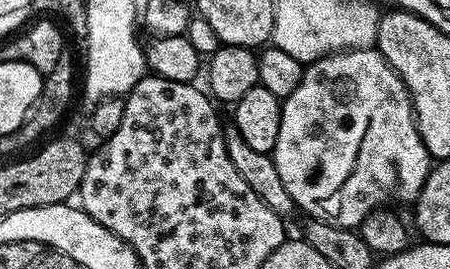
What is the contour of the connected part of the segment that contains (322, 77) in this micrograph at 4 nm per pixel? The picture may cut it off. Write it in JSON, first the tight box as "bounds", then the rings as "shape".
{"bounds":[274,48,434,230],"shape":[[[376,48],[335,52],[305,67],[298,90],[282,101],[274,159],[278,175],[301,213],[308,212],[304,214],[325,220],[335,228],[353,230],[359,229],[366,214],[385,207],[395,192],[400,200],[415,201],[434,167],[418,134],[410,94],[402,78]]]}

